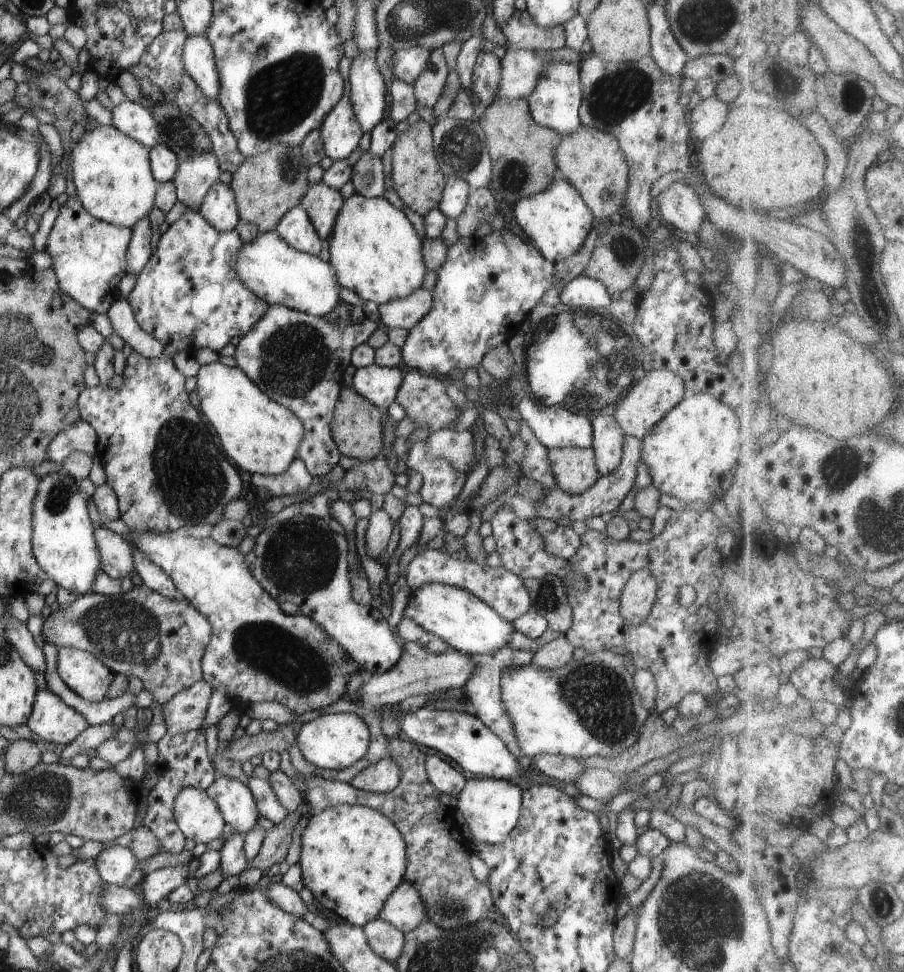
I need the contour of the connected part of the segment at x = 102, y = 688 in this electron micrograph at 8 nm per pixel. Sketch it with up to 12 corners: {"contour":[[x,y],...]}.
{"contour":[[58,649],[60,678],[80,698],[106,700],[115,677],[90,651]]}

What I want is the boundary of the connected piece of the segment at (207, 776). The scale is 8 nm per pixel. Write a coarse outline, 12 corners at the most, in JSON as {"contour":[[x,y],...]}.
{"contour":[[200,730],[157,742],[158,780],[142,822],[160,842],[154,856],[184,851],[174,800],[216,780]]}

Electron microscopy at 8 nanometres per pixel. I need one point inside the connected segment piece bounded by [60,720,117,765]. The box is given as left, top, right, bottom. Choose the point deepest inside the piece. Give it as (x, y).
(94, 735)

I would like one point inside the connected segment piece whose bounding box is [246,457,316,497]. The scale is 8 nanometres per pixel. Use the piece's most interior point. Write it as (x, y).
(297, 478)

